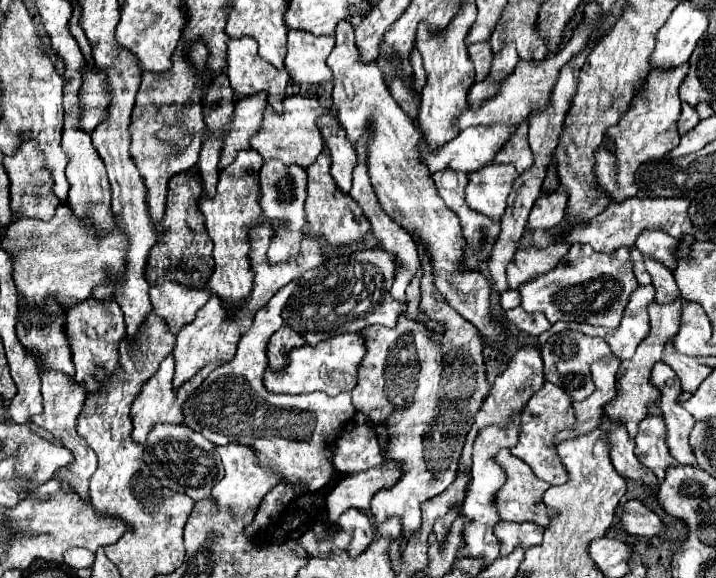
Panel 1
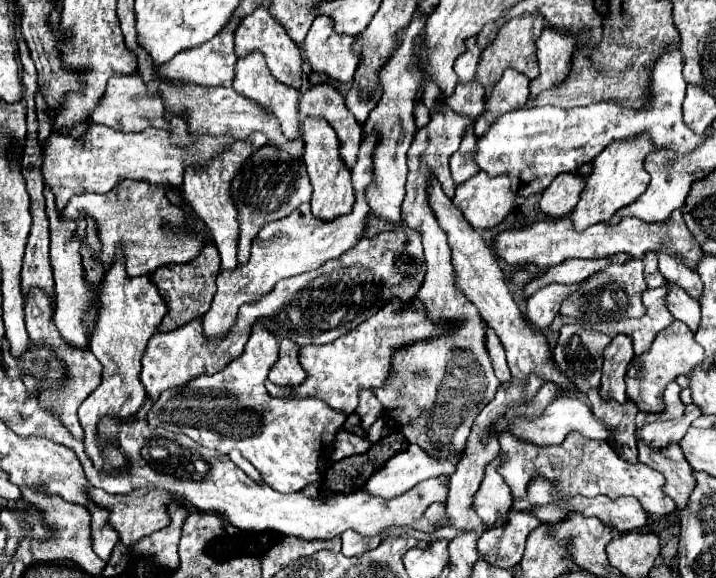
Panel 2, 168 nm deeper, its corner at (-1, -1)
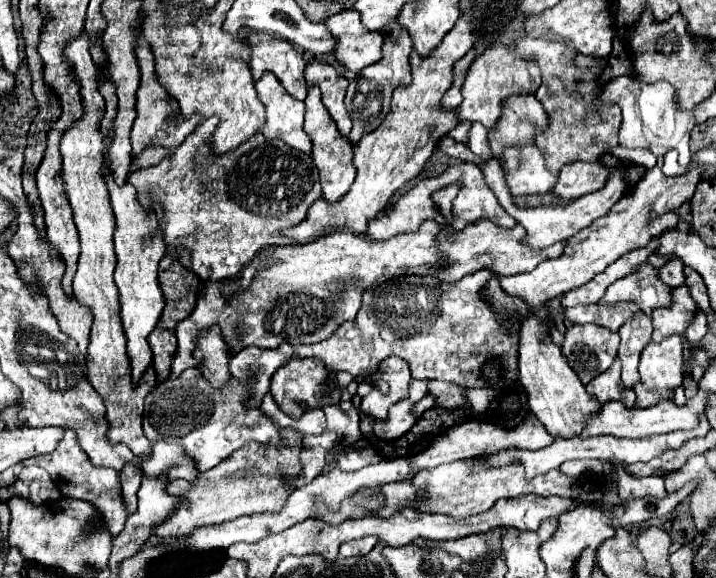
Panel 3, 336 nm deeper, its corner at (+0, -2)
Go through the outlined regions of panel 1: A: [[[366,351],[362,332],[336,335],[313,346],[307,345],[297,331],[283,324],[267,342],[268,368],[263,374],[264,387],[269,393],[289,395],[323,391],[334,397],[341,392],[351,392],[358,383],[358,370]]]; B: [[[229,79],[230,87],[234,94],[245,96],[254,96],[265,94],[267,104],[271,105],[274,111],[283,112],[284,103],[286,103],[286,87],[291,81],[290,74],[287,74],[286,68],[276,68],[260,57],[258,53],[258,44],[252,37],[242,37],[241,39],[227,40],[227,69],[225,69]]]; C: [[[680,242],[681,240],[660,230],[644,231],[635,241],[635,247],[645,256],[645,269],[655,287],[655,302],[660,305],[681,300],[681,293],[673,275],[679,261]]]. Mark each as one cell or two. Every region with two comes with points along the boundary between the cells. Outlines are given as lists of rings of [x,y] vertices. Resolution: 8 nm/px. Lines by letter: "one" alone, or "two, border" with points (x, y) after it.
A: two, border (305, 344), (295, 347), (288, 353), (285, 366), (281, 370), (275, 371), (268, 368)
B: one
C: two, border (645, 256), (648, 255), (658, 260), (672, 272)

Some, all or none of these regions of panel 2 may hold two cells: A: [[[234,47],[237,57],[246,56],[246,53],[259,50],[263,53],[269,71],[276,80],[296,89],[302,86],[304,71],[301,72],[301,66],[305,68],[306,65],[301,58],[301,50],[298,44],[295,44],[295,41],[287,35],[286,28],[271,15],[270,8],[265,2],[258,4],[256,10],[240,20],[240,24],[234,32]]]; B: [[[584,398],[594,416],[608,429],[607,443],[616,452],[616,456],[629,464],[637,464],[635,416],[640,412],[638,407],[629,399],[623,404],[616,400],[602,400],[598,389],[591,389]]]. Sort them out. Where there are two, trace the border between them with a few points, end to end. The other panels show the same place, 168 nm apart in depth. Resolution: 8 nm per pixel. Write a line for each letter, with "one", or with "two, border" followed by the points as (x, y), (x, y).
A: one
B: one

